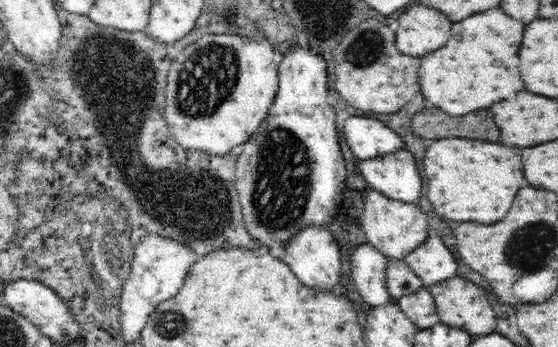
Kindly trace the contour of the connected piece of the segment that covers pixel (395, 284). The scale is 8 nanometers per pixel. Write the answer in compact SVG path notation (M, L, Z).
M388 259L385 282L393 300L413 294L423 287L423 281L404 259Z

